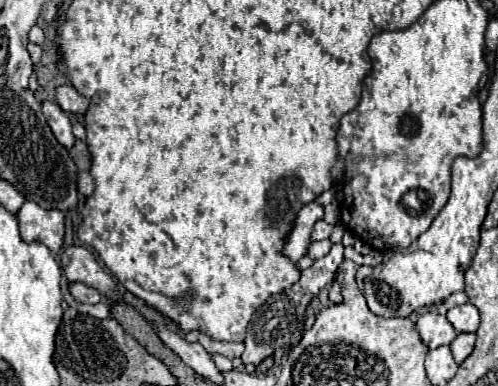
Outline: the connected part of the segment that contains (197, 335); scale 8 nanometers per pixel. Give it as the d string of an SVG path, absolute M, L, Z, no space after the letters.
M199 330L185 334L185 340L187 342L199 342L207 352L211 352L211 354L223 354L223 356L227 356L231 360L235 356L241 356L243 350L245 350L245 346L241 342L239 344L237 342L215 342L211 338L207 338L205 334L201 334Z

